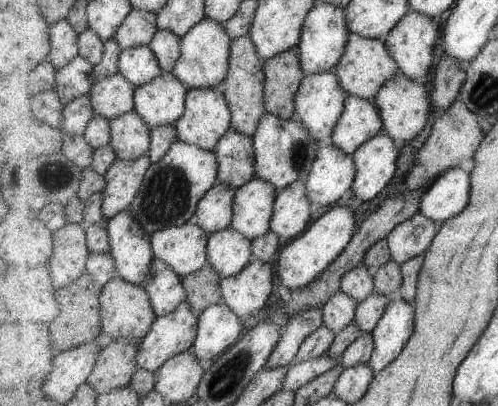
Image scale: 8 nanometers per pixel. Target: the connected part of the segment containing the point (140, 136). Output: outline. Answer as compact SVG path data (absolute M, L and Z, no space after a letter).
M135 109L111 120L111 143L120 158L137 160L151 151L149 123Z

